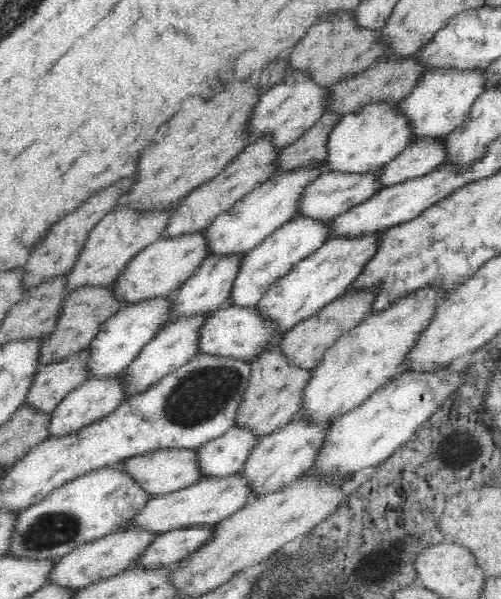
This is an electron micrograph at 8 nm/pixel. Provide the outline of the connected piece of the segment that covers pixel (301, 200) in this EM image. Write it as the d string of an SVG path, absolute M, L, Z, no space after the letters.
M323 170L318 176L309 182L309 185L303 187L301 197L298 198L296 203L293 219L329 221L330 218L341 215L344 211L365 201L381 189L376 180L376 174L373 174L373 172L355 175L354 173L335 173Z

